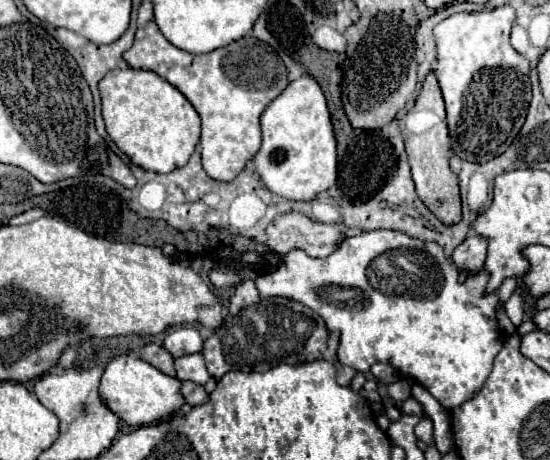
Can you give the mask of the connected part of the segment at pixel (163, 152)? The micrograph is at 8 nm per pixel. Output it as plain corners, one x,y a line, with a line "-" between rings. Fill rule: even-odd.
128,68
128,70
108,72
100,80
98,88
102,94
102,116
106,122
106,130
108,130
110,138
116,142
116,146
124,154
128,154
134,164
138,164
146,170
166,174
176,168
182,168
190,160
190,156
194,154
194,150
200,142
200,116
176,86
172,86
168,80
164,80
156,72

